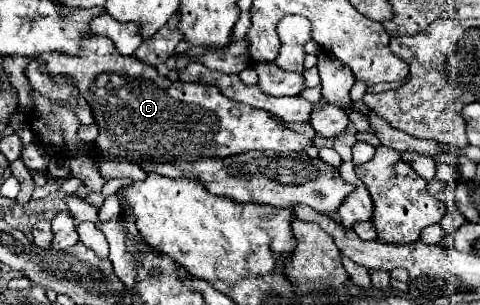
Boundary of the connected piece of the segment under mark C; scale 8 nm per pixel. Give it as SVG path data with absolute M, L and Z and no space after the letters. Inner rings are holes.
M92 35L82 43L80 55L64 55L64 53L44 53L44 73L60 81L60 75L72 75L80 95L90 103L94 121L98 125L96 145L112 153L114 157L124 157L130 163L140 165L140 161L156 161L156 163L192 163L204 157L228 157L238 155L252 149L270 149L270 151L304 151L314 137L314 129L310 123L284 123L272 113L262 109L252 109L250 105L236 103L220 93L214 85L204 83L182 83L170 81L168 77L160 77L158 71L136 57L124 57L116 53L112 41L104 35Z

